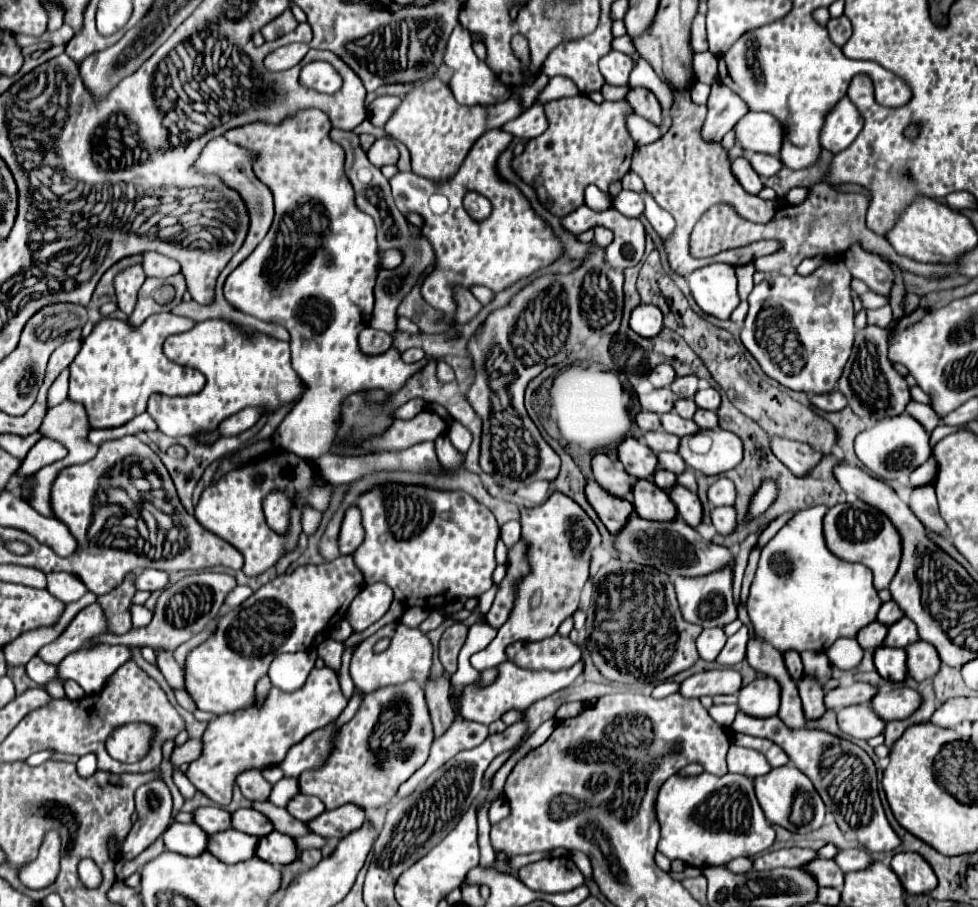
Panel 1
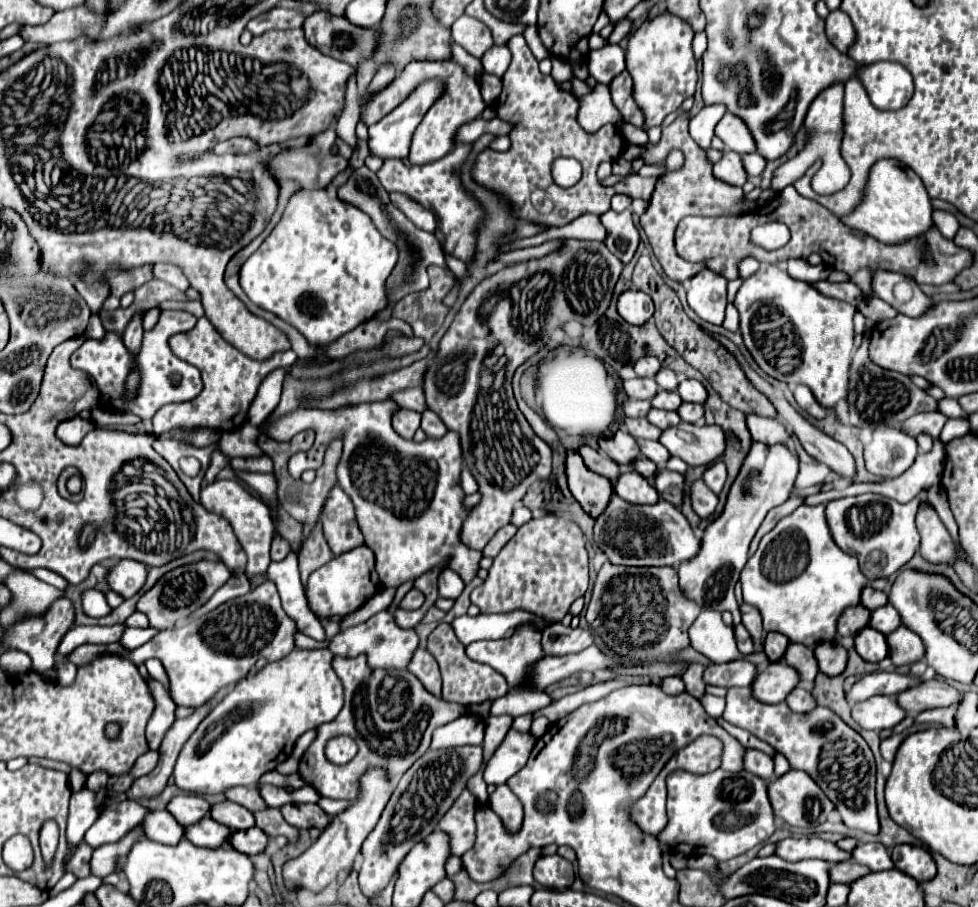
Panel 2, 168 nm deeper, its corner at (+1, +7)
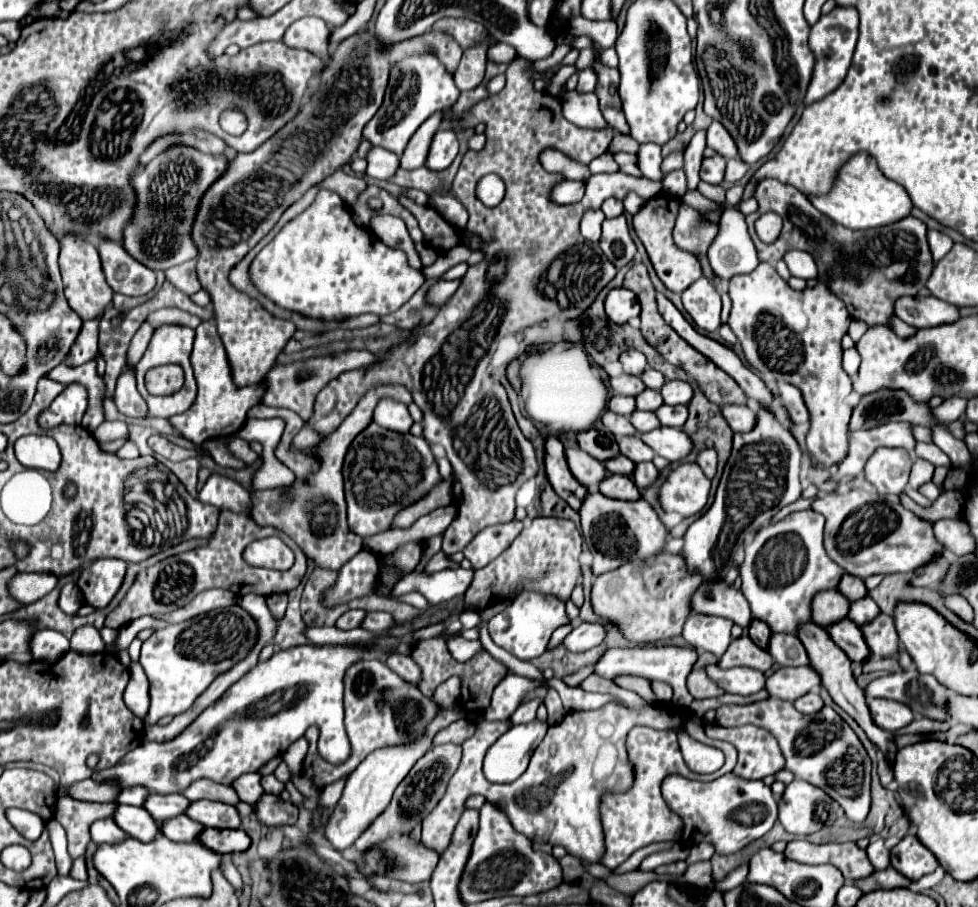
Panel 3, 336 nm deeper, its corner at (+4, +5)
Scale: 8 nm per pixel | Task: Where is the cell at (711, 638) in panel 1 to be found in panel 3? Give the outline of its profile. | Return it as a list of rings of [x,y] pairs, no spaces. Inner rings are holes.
[[[690,614],[682,636],[692,648],[706,650],[716,654],[718,658],[726,652],[728,644],[732,642],[730,628],[734,624],[722,616],[708,616],[708,614]]]

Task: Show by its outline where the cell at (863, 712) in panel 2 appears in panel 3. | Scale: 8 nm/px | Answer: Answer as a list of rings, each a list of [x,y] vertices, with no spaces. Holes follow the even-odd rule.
[[[872,698],[872,700],[868,700],[868,706],[870,706],[874,722],[882,730],[898,732],[900,728],[904,728],[912,722],[912,710],[908,706],[902,706],[902,702]]]

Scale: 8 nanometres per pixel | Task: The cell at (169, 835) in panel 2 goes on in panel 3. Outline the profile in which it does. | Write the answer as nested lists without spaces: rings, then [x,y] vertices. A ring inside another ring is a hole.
[[[120,804],[114,810],[112,820],[128,836],[138,838],[140,842],[150,842],[158,834],[158,822],[154,822],[154,818],[150,818],[150,814],[146,814],[146,810],[138,808],[138,806],[124,806],[124,804]]]

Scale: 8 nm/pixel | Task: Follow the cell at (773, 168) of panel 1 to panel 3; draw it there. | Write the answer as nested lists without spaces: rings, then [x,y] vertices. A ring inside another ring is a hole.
[[[734,158],[734,160],[730,160],[728,164],[726,164],[726,172],[724,172],[724,182],[728,182],[728,184],[734,184],[734,182],[738,182],[744,174],[746,174],[746,170],[748,170],[748,164],[746,162],[742,162],[740,158]]]

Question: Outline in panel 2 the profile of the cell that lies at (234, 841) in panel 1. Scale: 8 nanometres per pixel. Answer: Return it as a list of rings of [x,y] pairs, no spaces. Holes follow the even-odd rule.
[[[209,816],[187,828],[187,840],[203,848],[223,848],[225,844],[229,844],[231,834],[231,828],[225,828],[225,824],[217,824],[217,820],[211,820]]]

